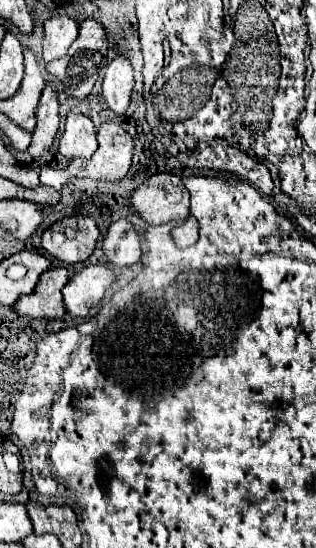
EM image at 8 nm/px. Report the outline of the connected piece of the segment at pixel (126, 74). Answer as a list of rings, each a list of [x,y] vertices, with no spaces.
[[[116,56],[106,66],[106,74],[104,74],[104,82],[102,82],[102,96],[114,114],[118,114],[118,116],[126,114],[132,88],[134,88],[132,66],[126,58]]]

